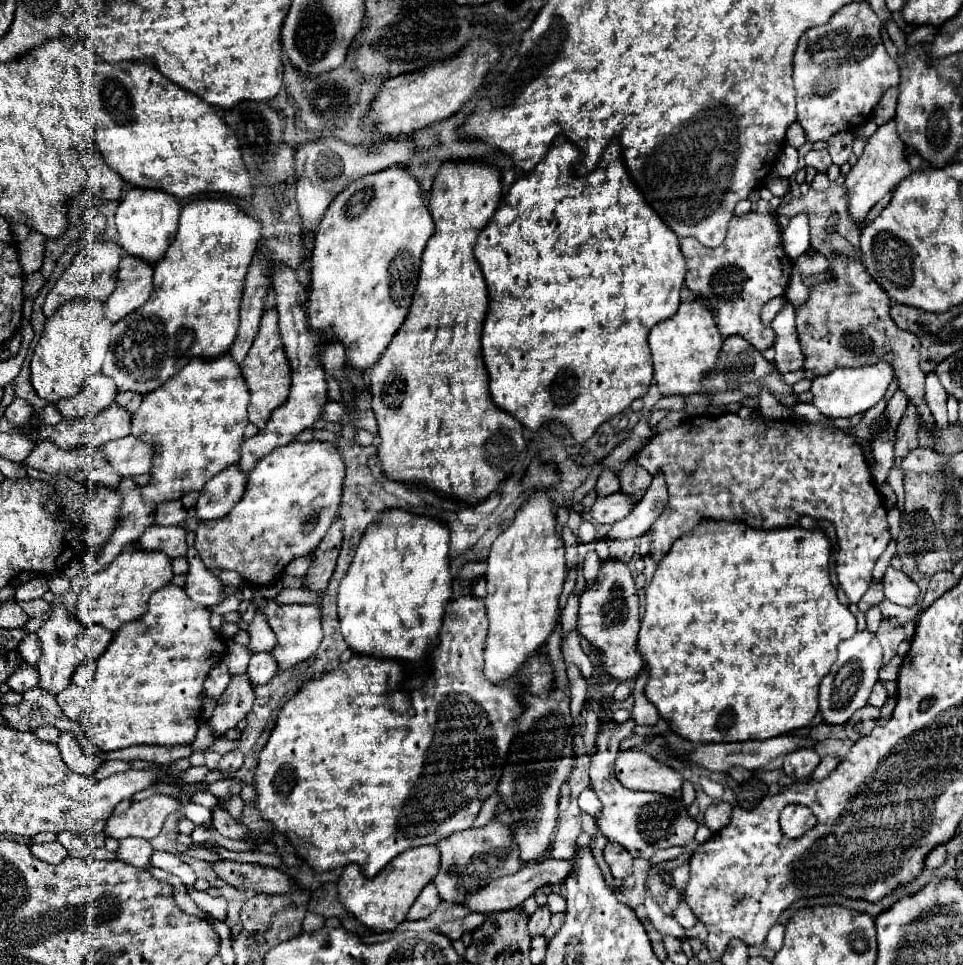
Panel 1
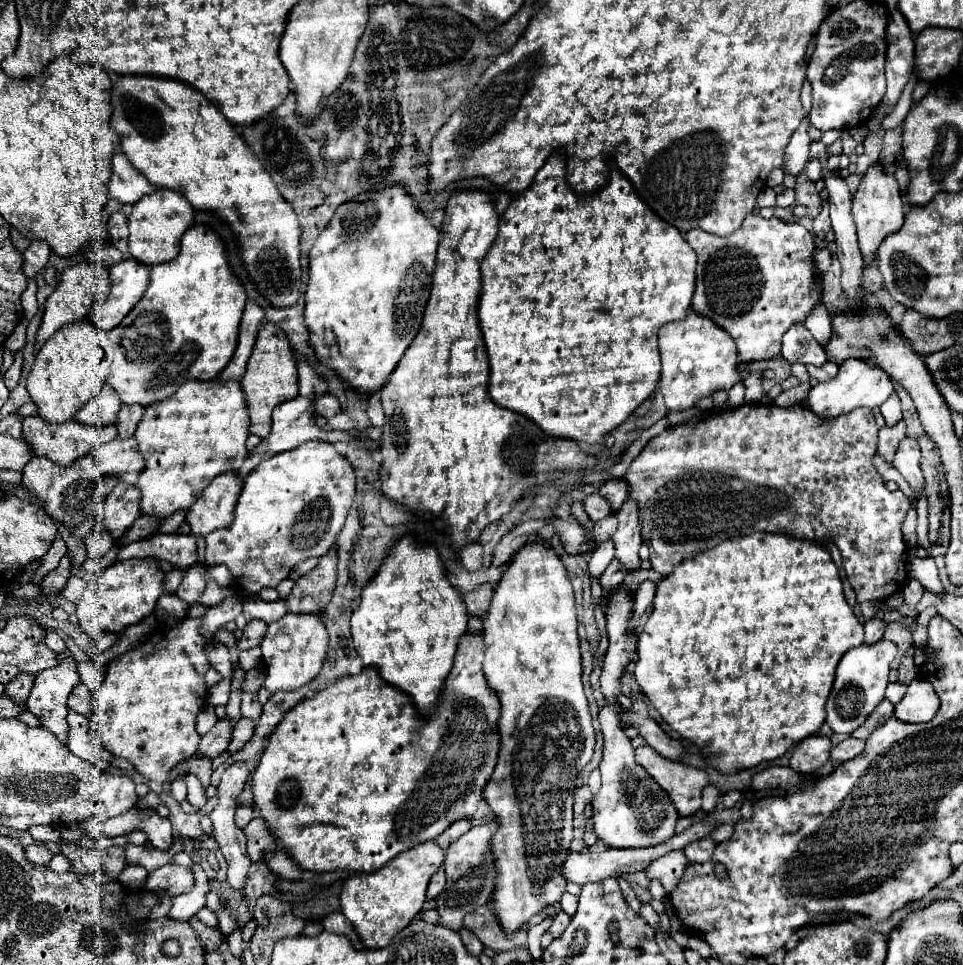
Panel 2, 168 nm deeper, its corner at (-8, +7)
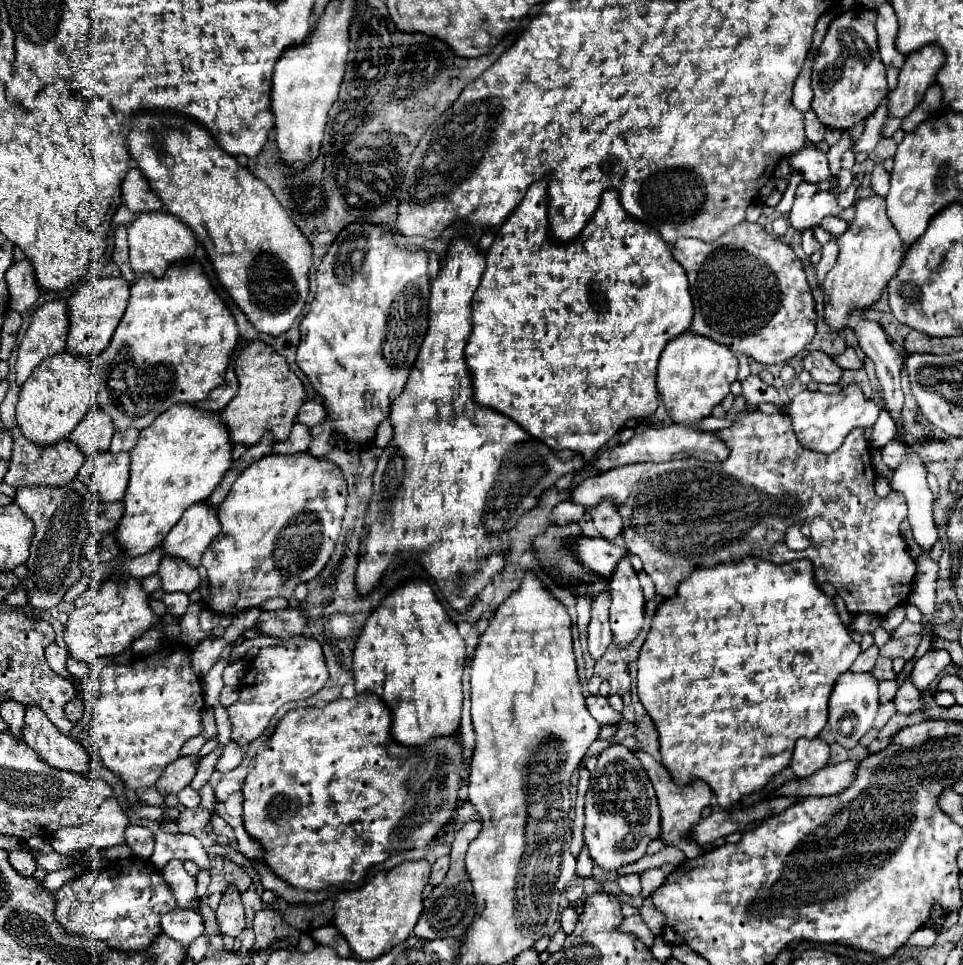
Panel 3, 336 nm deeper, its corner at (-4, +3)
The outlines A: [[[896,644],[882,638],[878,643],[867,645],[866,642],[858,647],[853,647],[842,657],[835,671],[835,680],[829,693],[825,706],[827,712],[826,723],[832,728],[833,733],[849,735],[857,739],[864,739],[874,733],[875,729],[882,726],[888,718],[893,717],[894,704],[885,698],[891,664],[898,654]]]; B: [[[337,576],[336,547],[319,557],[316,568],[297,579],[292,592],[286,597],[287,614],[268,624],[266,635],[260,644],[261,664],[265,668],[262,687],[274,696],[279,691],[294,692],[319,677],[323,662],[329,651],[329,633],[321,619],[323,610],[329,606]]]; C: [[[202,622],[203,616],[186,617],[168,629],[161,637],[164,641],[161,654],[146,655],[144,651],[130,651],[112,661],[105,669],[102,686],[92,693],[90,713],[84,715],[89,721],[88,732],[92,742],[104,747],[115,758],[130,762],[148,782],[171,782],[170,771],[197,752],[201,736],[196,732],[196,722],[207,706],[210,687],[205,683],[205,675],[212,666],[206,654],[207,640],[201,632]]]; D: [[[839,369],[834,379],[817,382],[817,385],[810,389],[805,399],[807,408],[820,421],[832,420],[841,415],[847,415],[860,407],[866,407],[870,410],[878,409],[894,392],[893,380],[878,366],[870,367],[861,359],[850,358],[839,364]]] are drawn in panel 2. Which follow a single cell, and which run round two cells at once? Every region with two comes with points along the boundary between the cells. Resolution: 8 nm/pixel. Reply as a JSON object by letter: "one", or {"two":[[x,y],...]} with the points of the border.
{"A":{"two":[[885,698],[867,717],[851,735]]},"B":{"two":[[287,613],[308,613],[320,616]]},"C":"one","D":"one"}

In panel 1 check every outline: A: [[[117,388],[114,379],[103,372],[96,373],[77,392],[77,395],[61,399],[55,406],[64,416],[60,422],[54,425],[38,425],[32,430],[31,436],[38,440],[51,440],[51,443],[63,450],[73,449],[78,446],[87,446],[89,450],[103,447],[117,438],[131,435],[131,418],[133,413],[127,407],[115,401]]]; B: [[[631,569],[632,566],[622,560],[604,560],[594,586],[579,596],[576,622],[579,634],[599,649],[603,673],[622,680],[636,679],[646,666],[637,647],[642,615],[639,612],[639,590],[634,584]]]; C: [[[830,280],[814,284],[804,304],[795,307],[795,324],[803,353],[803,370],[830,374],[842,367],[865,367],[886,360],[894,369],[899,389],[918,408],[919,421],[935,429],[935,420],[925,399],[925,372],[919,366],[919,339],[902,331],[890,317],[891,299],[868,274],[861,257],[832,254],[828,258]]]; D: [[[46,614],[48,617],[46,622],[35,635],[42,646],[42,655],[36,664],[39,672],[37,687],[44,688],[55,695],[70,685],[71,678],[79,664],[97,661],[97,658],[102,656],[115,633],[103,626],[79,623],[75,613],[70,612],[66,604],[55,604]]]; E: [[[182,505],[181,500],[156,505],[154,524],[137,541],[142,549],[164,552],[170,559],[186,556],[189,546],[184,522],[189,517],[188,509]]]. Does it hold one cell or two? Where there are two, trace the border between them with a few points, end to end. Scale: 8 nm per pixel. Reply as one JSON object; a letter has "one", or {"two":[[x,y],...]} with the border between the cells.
{"A":{"two":[[115,401],[98,413],[77,418],[64,417]]},"B":"one","C":"one","D":"one","E":{"two":[[154,524],[180,525],[183,527]]}}

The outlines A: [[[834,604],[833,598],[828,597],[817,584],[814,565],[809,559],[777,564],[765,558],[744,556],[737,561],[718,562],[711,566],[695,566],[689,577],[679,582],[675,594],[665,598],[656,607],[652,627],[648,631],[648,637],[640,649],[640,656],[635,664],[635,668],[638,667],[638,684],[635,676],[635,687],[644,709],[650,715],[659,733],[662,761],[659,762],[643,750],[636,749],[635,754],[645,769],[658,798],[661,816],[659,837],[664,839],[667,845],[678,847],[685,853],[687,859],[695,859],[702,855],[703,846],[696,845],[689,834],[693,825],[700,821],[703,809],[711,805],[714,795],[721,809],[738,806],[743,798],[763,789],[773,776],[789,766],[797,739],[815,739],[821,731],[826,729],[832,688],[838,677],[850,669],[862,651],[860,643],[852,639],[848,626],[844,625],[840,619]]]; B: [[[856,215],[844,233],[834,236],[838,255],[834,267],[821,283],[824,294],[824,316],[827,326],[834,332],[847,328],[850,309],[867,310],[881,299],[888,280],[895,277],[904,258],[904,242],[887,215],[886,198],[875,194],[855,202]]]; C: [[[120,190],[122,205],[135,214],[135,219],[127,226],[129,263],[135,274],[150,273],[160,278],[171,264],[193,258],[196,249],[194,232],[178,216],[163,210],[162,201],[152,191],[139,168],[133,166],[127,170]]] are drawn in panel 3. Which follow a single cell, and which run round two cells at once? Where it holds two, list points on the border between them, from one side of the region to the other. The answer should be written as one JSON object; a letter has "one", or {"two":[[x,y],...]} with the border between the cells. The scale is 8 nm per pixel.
{"A":{"two":[[661,761],[675,782],[684,783],[693,778],[699,778],[714,794]]},"B":"one","C":{"two":[[162,210],[142,211],[135,216]]}}

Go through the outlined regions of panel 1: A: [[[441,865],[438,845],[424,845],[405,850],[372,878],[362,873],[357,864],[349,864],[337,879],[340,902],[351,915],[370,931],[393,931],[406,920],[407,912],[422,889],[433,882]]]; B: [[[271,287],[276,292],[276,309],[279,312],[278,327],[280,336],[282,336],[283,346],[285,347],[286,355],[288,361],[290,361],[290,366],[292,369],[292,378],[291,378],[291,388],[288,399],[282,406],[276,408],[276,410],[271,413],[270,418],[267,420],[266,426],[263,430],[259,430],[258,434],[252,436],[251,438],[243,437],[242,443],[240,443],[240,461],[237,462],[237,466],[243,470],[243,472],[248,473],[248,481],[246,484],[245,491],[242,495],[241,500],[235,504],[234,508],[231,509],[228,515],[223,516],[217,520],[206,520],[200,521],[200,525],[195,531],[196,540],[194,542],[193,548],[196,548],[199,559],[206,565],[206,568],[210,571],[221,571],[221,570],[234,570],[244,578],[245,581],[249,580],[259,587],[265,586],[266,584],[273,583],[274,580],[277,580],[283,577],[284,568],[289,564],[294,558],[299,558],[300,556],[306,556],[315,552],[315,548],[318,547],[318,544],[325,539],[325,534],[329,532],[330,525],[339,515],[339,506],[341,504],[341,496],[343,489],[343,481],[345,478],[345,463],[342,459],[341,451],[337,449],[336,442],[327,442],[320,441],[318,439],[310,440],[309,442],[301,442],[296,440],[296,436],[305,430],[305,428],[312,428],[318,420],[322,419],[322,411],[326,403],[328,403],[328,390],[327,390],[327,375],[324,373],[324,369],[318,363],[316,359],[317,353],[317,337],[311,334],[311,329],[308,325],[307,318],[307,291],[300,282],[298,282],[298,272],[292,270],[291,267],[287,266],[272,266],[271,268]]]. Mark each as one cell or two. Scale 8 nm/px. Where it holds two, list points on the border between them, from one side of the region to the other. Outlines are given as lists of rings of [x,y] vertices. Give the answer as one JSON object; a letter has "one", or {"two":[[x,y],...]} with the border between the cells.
{"A":"one","B":{"two":[[295,440],[278,446],[264,455],[248,473]]}}

